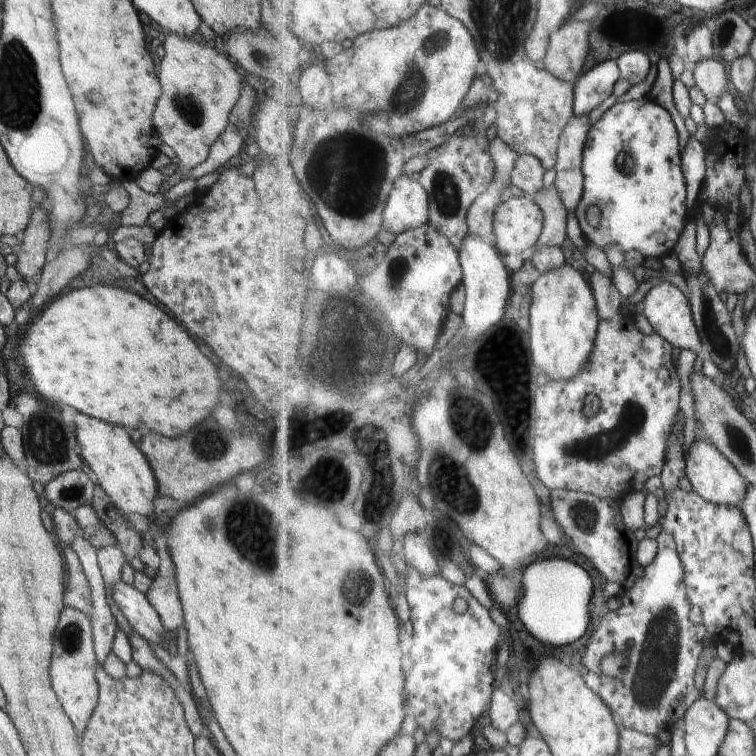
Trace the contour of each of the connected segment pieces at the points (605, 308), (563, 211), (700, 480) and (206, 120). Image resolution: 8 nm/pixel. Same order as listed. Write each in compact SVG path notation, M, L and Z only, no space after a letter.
M597 270L592 274L592 288L595 290L599 313L604 320L612 320L622 309L623 294L612 277Z
M556 186L542 188L538 194L531 196L544 212L545 226L540 244L529 251L525 257L530 259L542 246L564 246L568 240L568 208Z
M706 438L696 440L688 452L687 477L700 496L716 505L742 506L750 482L740 474L738 467L711 441Z
M170 33L165 38L162 46L166 50L166 58L158 60L157 74L162 94L154 107L154 128L162 143L168 144L174 150L176 158L180 160L179 165L175 168L190 170L208 158L210 147L228 128L228 116L240 98L243 73L237 67L232 66L232 61L226 55L217 52L211 42L207 44L194 42L188 36L176 33Z

